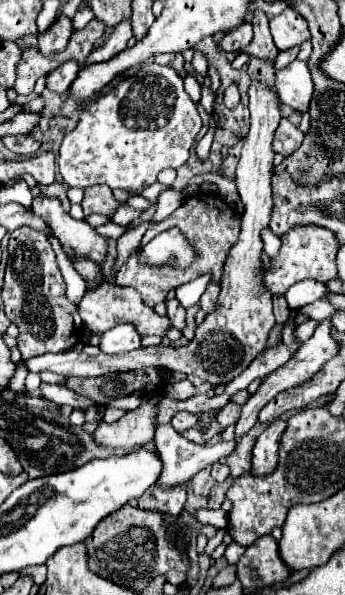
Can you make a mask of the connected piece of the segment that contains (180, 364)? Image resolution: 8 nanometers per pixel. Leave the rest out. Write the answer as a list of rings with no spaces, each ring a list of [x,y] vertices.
[[[252,82],[250,86],[250,130],[244,138],[242,156],[236,168],[236,186],[238,194],[244,204],[244,216],[242,216],[242,230],[234,246],[230,248],[230,254],[224,262],[224,274],[220,280],[220,296],[218,306],[214,312],[206,314],[204,322],[196,328],[194,340],[184,346],[184,350],[176,350],[176,346],[148,346],[138,348],[134,352],[116,354],[116,356],[86,356],[78,350],[66,350],[62,354],[42,354],[36,358],[30,358],[26,362],[30,372],[50,370],[62,376],[78,376],[78,378],[96,378],[110,372],[130,372],[140,368],[164,368],[170,372],[184,372],[194,374],[202,378],[204,382],[216,386],[226,384],[240,376],[248,364],[266,350],[268,334],[274,328],[276,320],[272,314],[272,298],[258,298],[258,270],[262,270],[262,238],[260,230],[270,224],[270,210],[272,210],[272,190],[270,190],[270,178],[272,178],[272,138],[274,130],[280,122],[280,110],[274,92],[270,92],[264,84]]]

